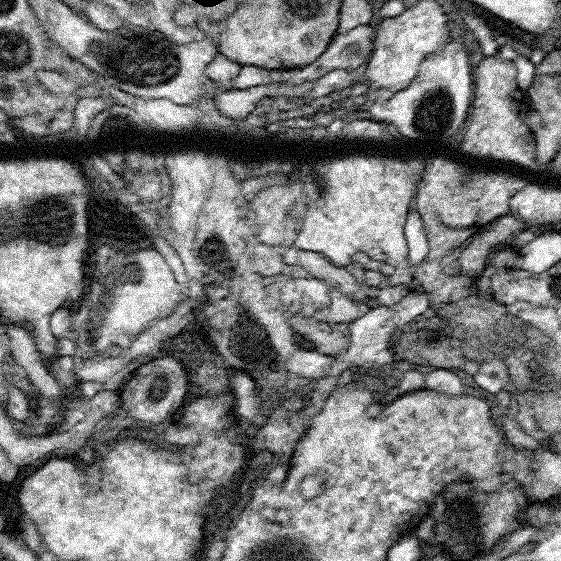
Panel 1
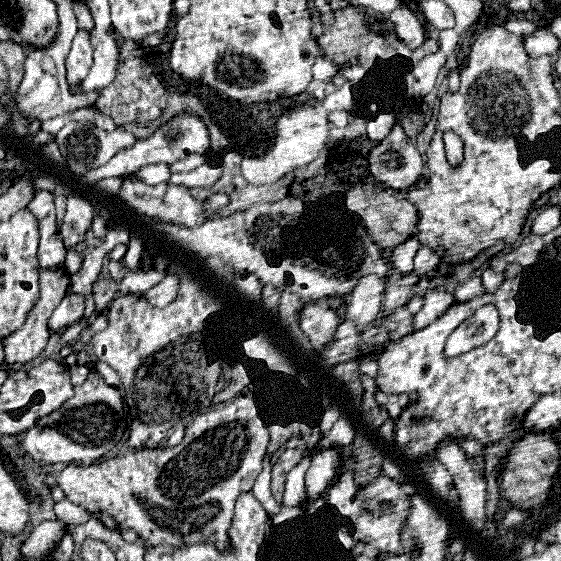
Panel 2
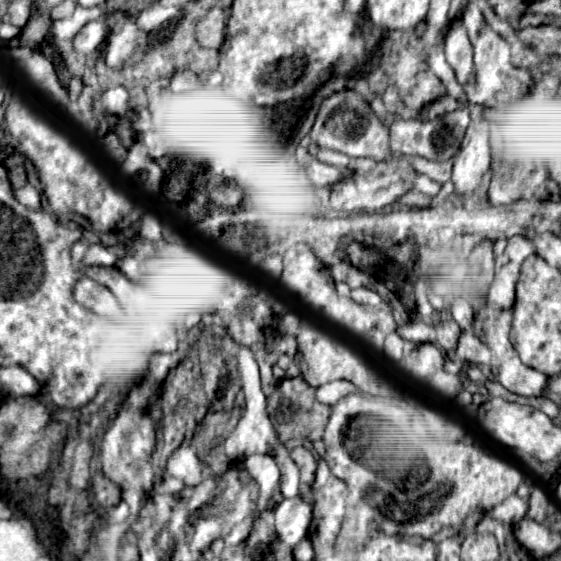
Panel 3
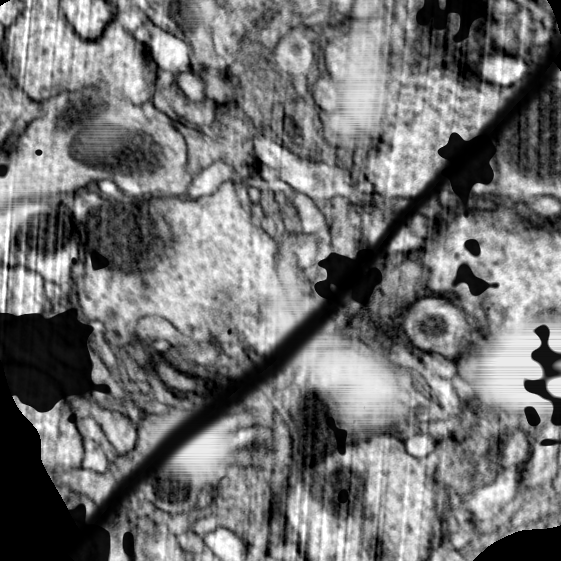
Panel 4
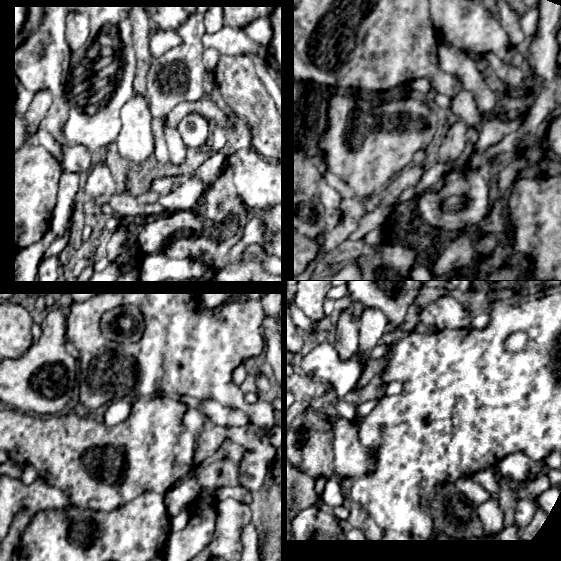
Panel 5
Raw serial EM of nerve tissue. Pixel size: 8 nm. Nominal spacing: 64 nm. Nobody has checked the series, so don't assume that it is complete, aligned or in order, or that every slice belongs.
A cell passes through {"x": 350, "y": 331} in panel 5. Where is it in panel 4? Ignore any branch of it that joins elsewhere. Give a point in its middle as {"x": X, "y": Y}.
{"x": 343, "y": 237}

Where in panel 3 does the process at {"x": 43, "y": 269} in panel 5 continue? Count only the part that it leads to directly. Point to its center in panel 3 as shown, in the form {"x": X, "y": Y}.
{"x": 469, "y": 347}

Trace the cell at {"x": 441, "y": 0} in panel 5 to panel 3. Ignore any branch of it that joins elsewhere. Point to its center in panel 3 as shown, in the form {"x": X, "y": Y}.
{"x": 157, "y": 16}

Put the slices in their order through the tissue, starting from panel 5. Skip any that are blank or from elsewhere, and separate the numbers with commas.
5, 1, 4, 2, 3

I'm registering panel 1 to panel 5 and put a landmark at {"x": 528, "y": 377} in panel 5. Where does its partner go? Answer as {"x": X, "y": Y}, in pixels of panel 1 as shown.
{"x": 316, "y": 539}

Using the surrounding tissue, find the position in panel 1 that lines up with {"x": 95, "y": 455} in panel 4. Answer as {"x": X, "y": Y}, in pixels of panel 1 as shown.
{"x": 223, "y": 71}

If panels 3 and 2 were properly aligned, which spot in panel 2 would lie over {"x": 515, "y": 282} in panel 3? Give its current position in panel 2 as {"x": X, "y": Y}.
{"x": 38, "y": 237}

